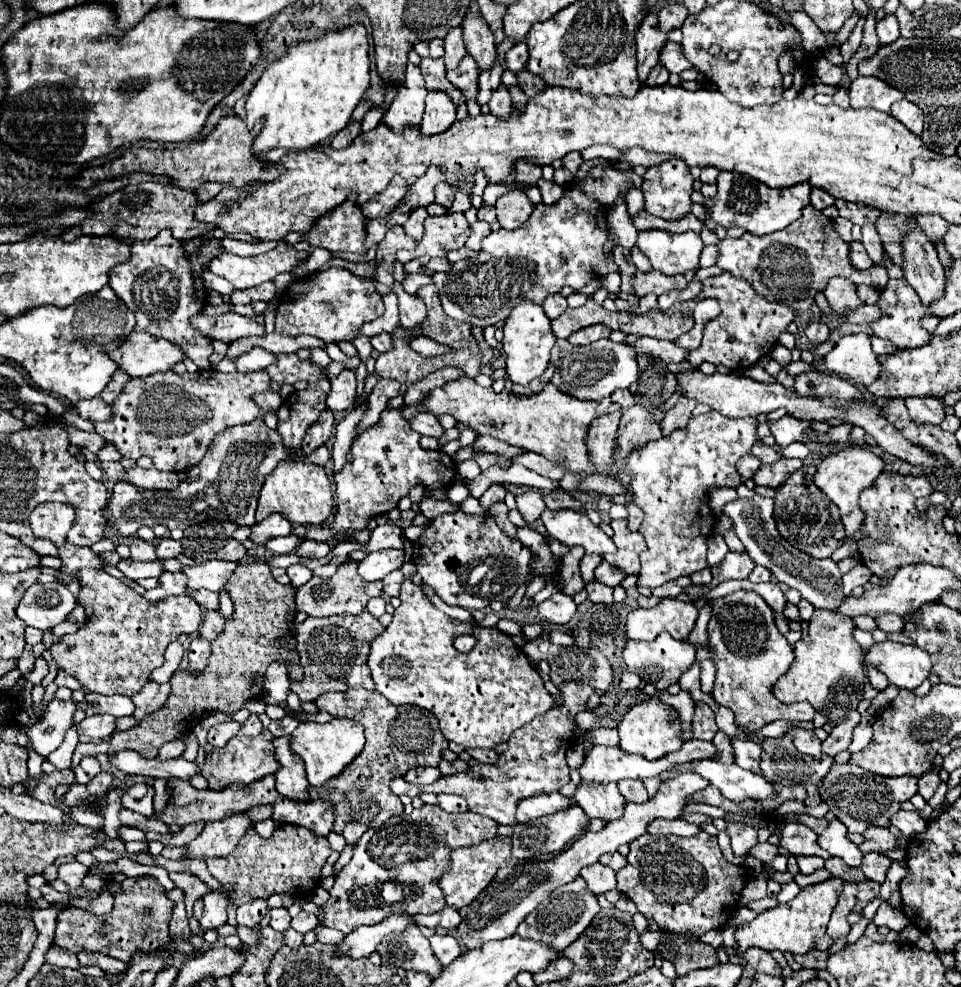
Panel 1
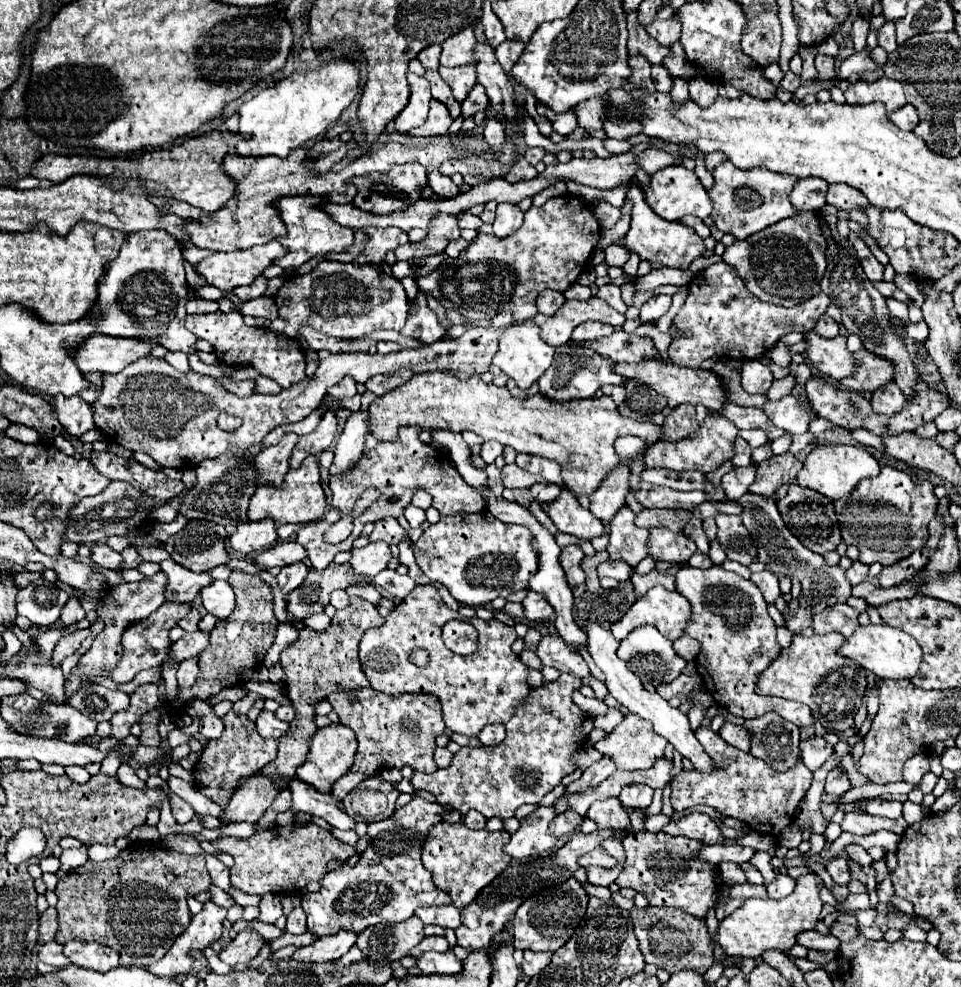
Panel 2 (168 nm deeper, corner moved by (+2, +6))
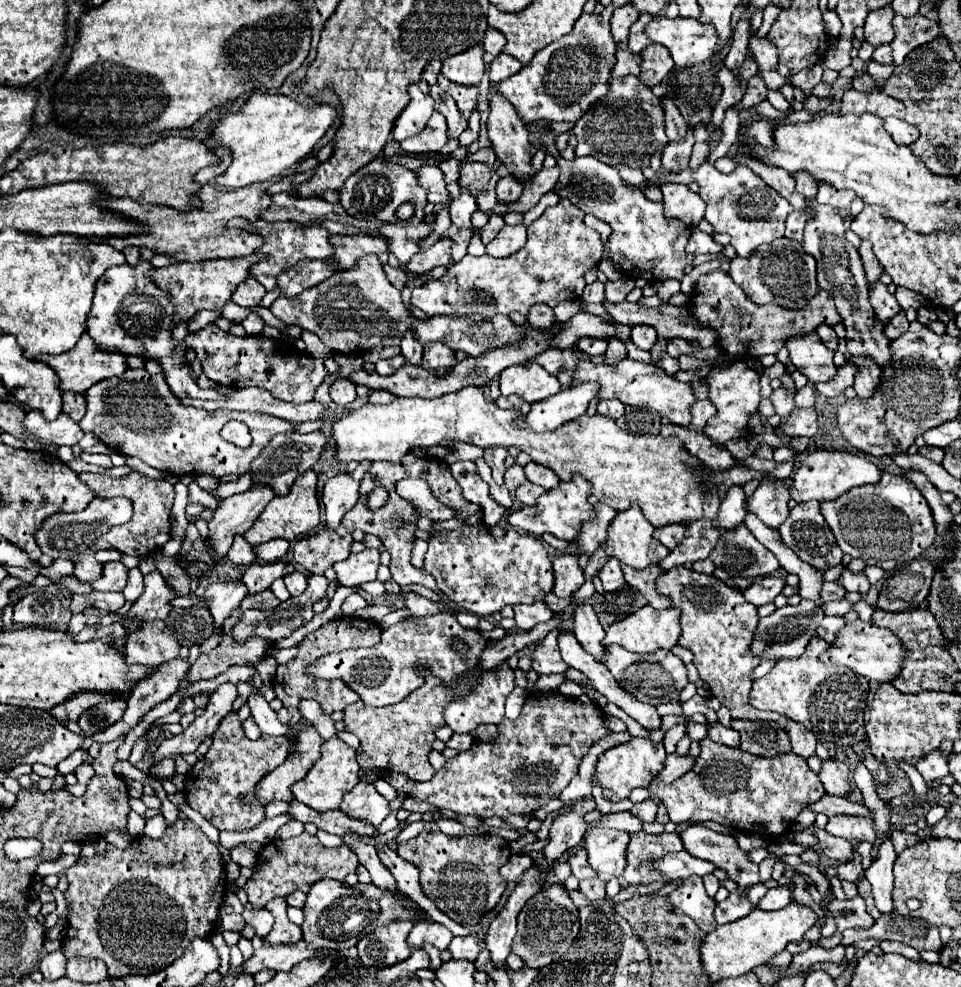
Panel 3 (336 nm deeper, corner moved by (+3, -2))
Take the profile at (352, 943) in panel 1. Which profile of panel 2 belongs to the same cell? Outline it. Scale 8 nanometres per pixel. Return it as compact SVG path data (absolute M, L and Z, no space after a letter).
M342 931L334 937L320 937L308 947L300 947L292 959L296 961L312 961L312 963L324 963L324 961L336 961L344 953L350 951L350 947L356 945L358 933L354 931Z

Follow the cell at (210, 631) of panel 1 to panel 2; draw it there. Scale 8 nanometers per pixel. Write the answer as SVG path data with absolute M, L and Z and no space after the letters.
M196 631L196 633L186 633L182 639L178 639L174 645L172 645L172 657L180 663L188 657L194 657L198 655L202 649L206 649L210 641L210 635L208 631Z

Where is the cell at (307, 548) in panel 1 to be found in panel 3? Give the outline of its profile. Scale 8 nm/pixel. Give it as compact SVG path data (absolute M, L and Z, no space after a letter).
M267 563L267 565L251 565L245 575L243 575L243 583L249 589L249 595L253 593L261 593L265 589L271 587L271 583L279 577L283 577L285 571L285 563Z

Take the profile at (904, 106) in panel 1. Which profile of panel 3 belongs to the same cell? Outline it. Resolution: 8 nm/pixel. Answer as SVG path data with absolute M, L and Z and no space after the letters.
M887 117L883 121L883 127L893 137L893 141L897 141L899 145L911 145L919 137L919 131L913 125L897 117Z

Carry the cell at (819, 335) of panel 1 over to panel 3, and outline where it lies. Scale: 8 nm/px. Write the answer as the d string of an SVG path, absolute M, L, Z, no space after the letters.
M821 325L821 327L817 329L817 333L819 333L819 337L821 337L821 341L823 341L823 345L825 345L827 349L831 349L831 351L837 349L839 339L837 339L833 327L829 327L829 325Z

